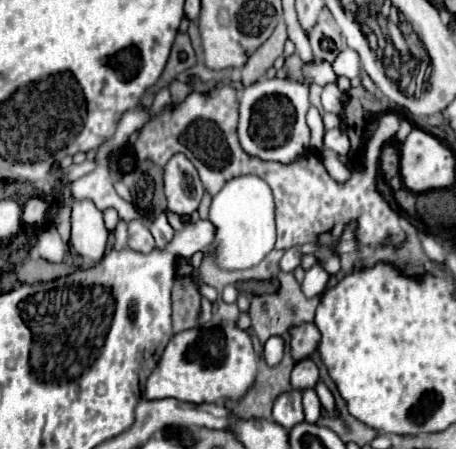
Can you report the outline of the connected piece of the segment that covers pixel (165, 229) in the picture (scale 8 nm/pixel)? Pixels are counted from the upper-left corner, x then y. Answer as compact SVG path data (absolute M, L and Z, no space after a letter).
M161 212L153 222L151 222L151 234L157 242L157 248L163 250L163 246L167 246L167 242L171 242L175 230L171 228L171 224L167 222L167 214Z

